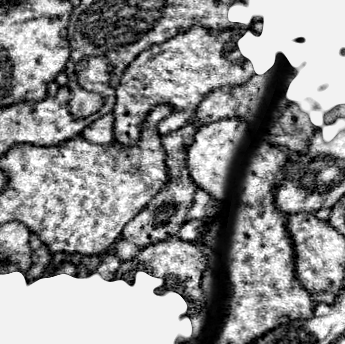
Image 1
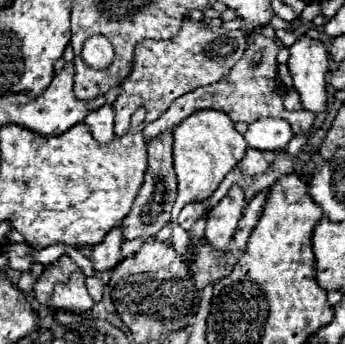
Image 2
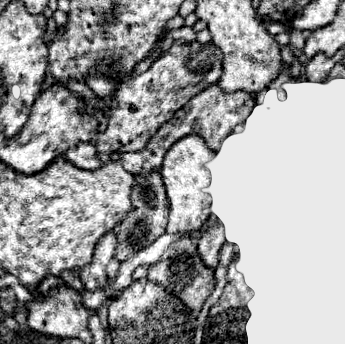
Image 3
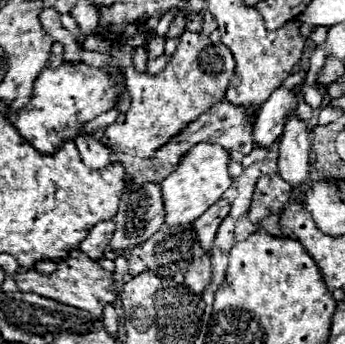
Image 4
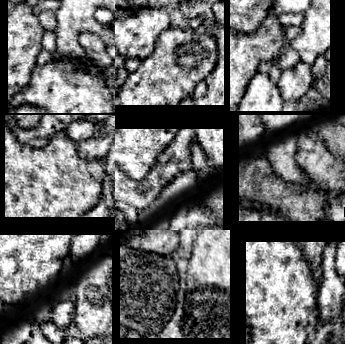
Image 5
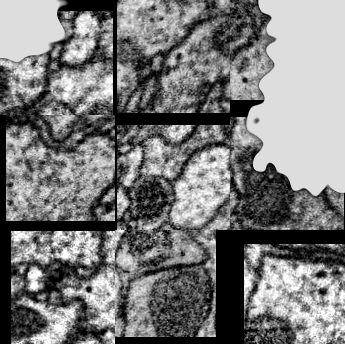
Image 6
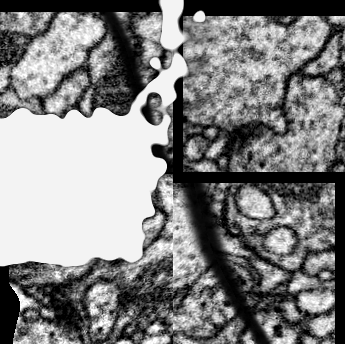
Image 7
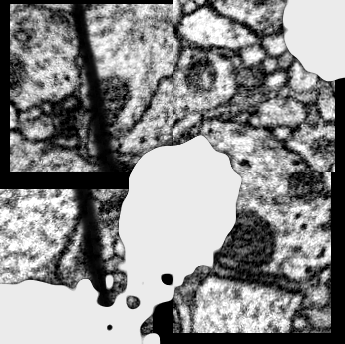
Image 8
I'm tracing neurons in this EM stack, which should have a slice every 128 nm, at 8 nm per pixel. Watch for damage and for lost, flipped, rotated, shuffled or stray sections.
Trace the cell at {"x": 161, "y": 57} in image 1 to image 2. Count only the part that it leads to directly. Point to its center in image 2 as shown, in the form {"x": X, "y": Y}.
{"x": 204, "y": 54}

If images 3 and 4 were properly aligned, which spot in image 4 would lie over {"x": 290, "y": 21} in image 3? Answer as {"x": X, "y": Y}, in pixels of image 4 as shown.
{"x": 298, "y": 13}

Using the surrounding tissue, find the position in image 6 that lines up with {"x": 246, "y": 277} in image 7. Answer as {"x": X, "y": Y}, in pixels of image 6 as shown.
{"x": 248, "y": 20}

